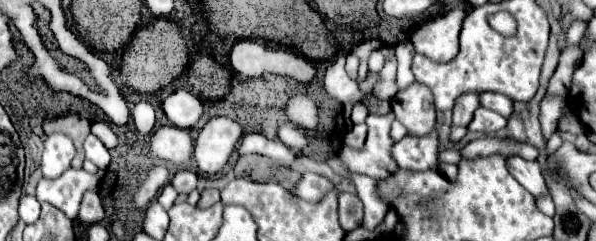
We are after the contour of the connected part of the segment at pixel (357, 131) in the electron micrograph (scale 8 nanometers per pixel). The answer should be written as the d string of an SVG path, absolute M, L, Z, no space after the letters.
M353 125L353 129L345 135L345 145L353 147L353 149L361 149L361 145L365 143L367 137L367 125Z

